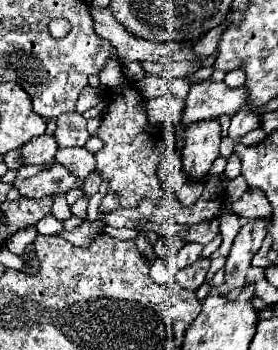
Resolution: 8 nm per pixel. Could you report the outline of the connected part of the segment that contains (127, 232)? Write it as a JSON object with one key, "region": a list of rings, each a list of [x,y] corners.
{"region":[[[104,225],[104,231],[116,239],[136,239],[140,235],[138,229],[114,229],[114,227],[108,227]]]}

